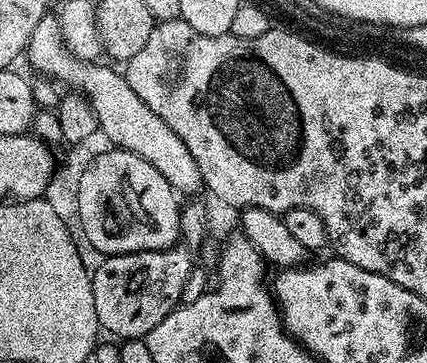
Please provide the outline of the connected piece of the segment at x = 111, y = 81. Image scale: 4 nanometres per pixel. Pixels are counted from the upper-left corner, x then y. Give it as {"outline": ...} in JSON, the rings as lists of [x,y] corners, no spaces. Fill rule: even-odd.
{"outline":[[[47,16],[40,20],[36,32],[30,37],[28,47],[28,59],[42,74],[50,78],[59,78],[71,91],[81,92],[89,100],[98,117],[101,133],[106,133],[108,143],[113,144],[119,150],[127,150],[136,156],[148,160],[164,180],[179,195],[194,194],[203,189],[200,168],[196,168],[196,160],[192,160],[192,152],[188,152],[184,140],[132,92],[125,73],[113,70],[110,66],[98,66],[97,61],[81,62],[76,55],[67,48],[62,41],[62,29],[57,17]]]}

